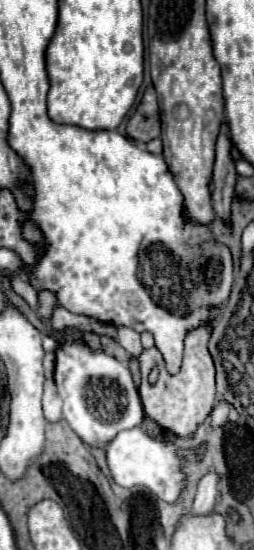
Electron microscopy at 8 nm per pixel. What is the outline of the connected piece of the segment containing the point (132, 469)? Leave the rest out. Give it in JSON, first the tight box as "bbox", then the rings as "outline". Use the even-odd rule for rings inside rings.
{"bbox":[106,427,186,503],"outline":[[[134,427],[128,431],[122,431],[106,449],[108,465],[112,471],[114,481],[120,487],[148,487],[152,493],[158,495],[158,499],[166,503],[176,503],[184,485],[186,475],[182,471],[182,455],[178,453],[178,447],[172,441],[166,441],[162,435],[150,437],[142,431],[142,427]]]}

